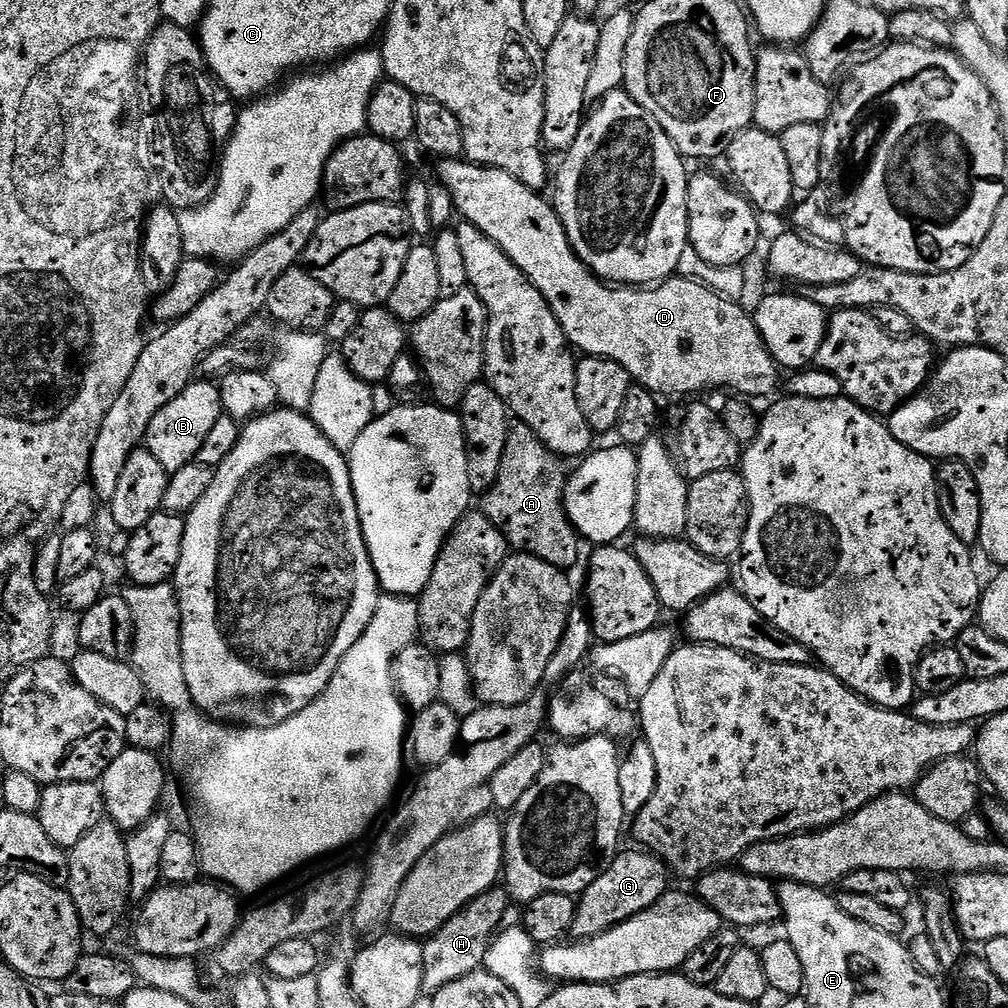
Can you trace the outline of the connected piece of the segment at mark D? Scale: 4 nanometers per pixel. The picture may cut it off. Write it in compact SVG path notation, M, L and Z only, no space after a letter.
M467 158L441 159L438 165L440 165L439 183L444 184L446 190L450 190L450 198L454 198L454 206L457 213L467 223L478 226L478 230L482 230L482 234L486 234L486 238L490 238L490 242L494 242L500 247L510 260L518 266L518 270L522 270L522 274L526 274L528 281L546 298L550 310L554 310L554 318L558 318L558 326L562 326L564 337L567 338L569 345L577 353L584 356L601 356L607 360L618 362L618 366L626 369L628 375L632 377L637 385L647 388L660 398L663 398L663 396L688 396L691 392L704 392L707 388L733 388L736 391L733 393L739 394L744 398L768 396L775 390L776 383L779 382L782 372L776 360L770 354L770 350L762 342L760 331L758 330L755 319L750 315L749 309L747 312L746 309L740 308L744 306L741 306L737 301L728 300L726 297L718 295L718 293L710 290L698 280L669 278L655 286L613 286L611 283L601 280L599 276L596 276L576 257L576 252L570 246L568 235L558 218L555 207L545 197L544 201L540 197L543 195L537 189L518 182L518 178L514 178L514 174L506 174L506 170L486 168L483 164L474 164Z

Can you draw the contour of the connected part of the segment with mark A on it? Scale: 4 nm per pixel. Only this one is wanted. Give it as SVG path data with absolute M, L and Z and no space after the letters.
M519 422L509 423L506 450L498 478L489 492L483 493L482 511L506 538L509 549L517 553L542 558L550 566L572 570L580 560L582 537L568 520L564 509L566 471L561 457L547 448L530 430Z

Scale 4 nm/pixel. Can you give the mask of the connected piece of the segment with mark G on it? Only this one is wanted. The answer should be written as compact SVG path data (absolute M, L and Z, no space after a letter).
M635 850L636 852L621 851L617 855L616 861L605 870L597 880L587 888L585 892L580 893L576 905L576 917L571 935L576 938L591 938L634 918L634 914L642 914L650 906L654 906L664 897L665 892L669 891L668 876L670 869L659 856L647 850Z

